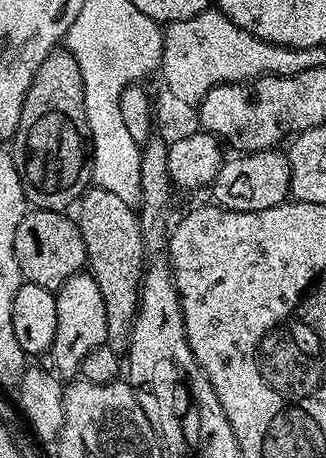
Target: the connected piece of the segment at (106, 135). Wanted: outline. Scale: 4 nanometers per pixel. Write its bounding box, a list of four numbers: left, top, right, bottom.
[84,91,142,205]

